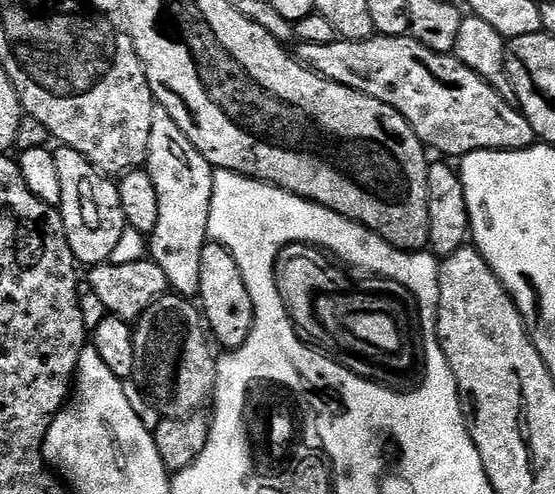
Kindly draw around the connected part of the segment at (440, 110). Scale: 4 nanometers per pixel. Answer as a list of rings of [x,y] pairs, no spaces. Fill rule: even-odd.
[[[410,34],[406,36],[374,35],[370,40],[344,40],[337,38],[329,46],[313,46],[299,44],[297,58],[306,68],[311,69],[327,80],[337,82],[341,86],[349,86],[361,94],[369,94],[369,98],[377,98],[410,122],[417,138],[428,149],[436,148],[447,156],[462,158],[470,152],[486,152],[488,150],[506,150],[519,152],[536,143],[537,137],[533,126],[512,101],[501,98],[493,86],[489,86],[469,66],[465,66],[453,54],[434,52],[421,42],[417,42]]]

